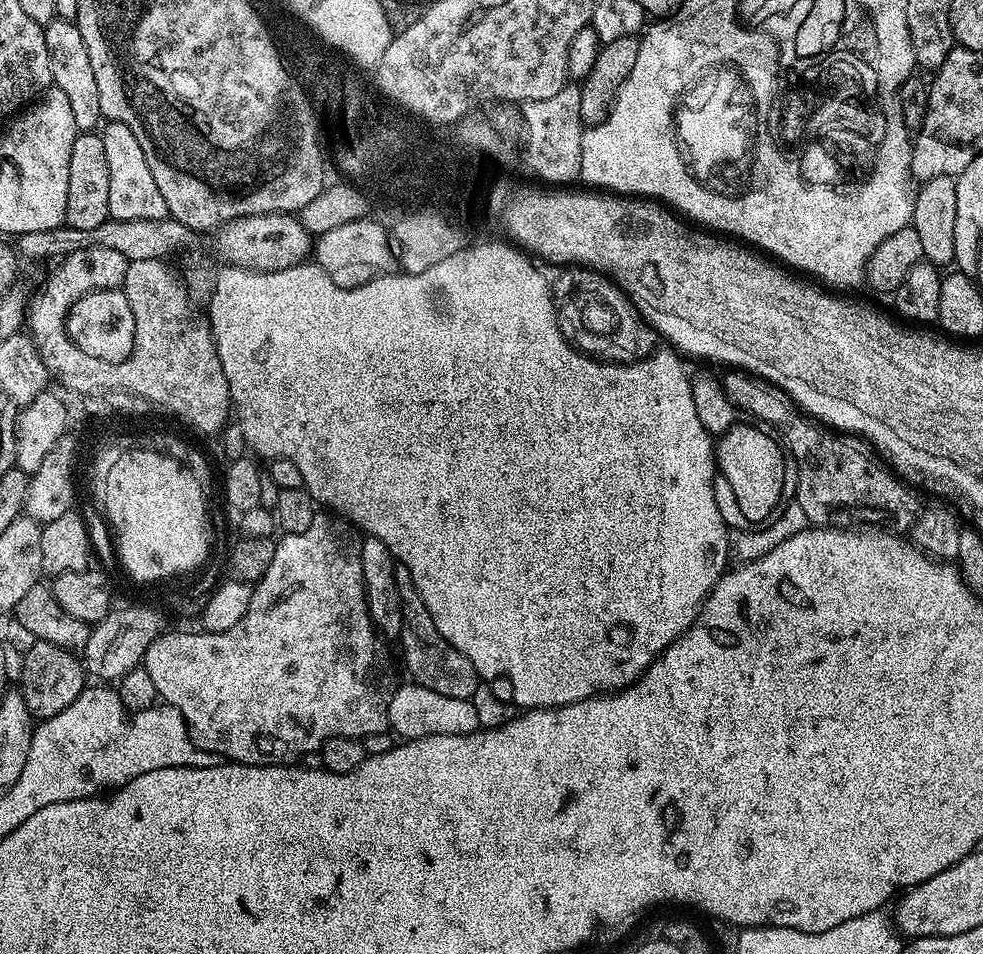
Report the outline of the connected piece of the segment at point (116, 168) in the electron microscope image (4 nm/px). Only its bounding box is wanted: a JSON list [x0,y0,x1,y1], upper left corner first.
[102,123,169,220]

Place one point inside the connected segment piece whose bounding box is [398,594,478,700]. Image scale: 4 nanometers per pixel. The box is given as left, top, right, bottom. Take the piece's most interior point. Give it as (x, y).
(432, 662)

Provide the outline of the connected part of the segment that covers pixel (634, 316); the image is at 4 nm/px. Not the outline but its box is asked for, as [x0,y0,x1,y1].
[554,266,657,364]

